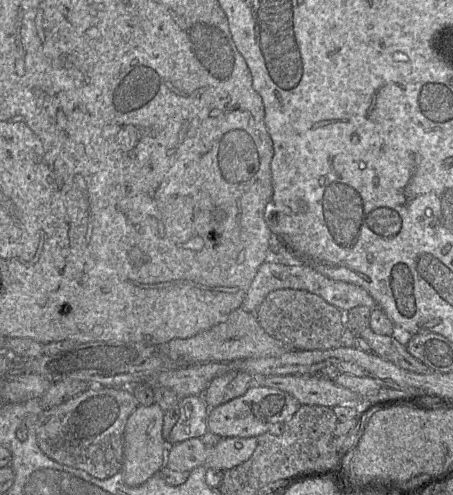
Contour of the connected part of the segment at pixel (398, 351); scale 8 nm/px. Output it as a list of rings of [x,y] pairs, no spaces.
[[[369,326],[360,332],[360,336],[367,341],[373,353],[404,370],[418,374],[434,372],[407,351],[406,344],[412,335],[403,335],[402,332],[398,331],[391,336],[380,335]]]

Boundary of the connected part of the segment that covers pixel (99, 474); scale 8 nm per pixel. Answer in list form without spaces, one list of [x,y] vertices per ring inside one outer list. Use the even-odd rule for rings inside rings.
[[[90,385],[78,396],[44,410],[35,423],[40,449],[59,464],[80,469],[98,479],[107,479],[122,470],[124,429],[139,403],[129,388]]]

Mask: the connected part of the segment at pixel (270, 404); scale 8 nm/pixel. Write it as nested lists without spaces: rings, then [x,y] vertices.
[[[253,384],[242,396],[209,410],[208,432],[221,438],[258,437],[269,431],[272,425],[288,421],[300,406],[300,403],[288,393],[261,384]]]

